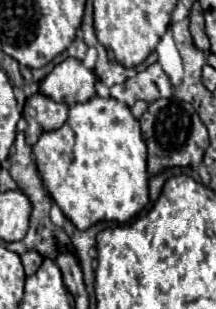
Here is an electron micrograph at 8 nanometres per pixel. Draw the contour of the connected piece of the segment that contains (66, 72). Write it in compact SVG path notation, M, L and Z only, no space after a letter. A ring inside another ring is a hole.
M67 58L57 64L49 76L43 78L41 92L57 102L73 106L79 102L87 102L95 96L97 80L97 74L85 68L83 62L79 62L77 58Z

